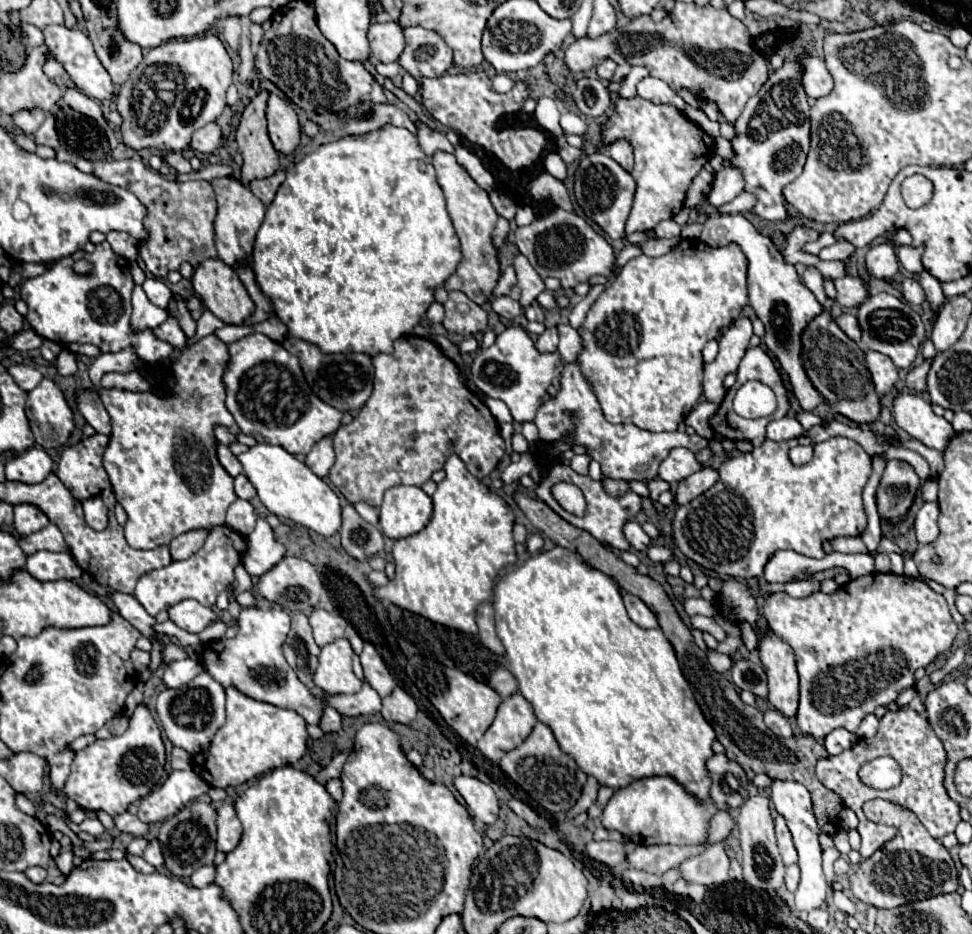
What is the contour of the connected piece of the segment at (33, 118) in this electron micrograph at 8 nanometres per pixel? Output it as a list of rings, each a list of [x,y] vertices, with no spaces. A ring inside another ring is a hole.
[[[32,109],[32,111],[22,111],[22,113],[16,113],[12,119],[14,123],[26,133],[26,135],[34,135],[38,131],[38,127],[44,123],[44,111],[40,109]]]

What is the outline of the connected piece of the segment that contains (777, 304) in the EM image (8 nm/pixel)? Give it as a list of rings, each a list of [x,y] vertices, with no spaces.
[[[740,213],[710,215],[704,221],[704,233],[700,235],[700,239],[710,247],[738,243],[740,249],[744,251],[744,255],[748,257],[748,297],[750,297],[750,305],[756,311],[758,319],[766,327],[764,343],[770,349],[770,353],[774,353],[780,367],[784,369],[784,373],[790,381],[792,393],[798,399],[798,405],[804,411],[814,411],[820,403],[824,403],[824,397],[818,393],[818,389],[808,379],[804,361],[802,361],[802,333],[804,333],[806,325],[822,313],[822,307],[816,301],[814,293],[802,285],[794,265],[784,261],[783,255],[780,251],[776,251],[772,241],[768,237],[760,235],[752,227],[752,223]]]

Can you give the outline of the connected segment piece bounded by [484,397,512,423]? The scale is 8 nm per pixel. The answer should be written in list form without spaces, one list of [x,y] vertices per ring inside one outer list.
[[[486,397],[486,399],[484,399],[484,403],[488,405],[490,413],[496,417],[496,421],[498,421],[498,423],[506,423],[506,421],[512,421],[510,409],[506,407],[506,403],[504,403],[504,401],[500,401],[500,399],[492,399],[492,397]]]

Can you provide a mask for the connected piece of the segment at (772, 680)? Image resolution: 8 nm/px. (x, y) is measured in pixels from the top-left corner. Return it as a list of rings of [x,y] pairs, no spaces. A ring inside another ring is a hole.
[[[766,631],[760,639],[760,661],[768,675],[768,701],[786,717],[796,717],[798,711],[798,673],[794,651]]]

